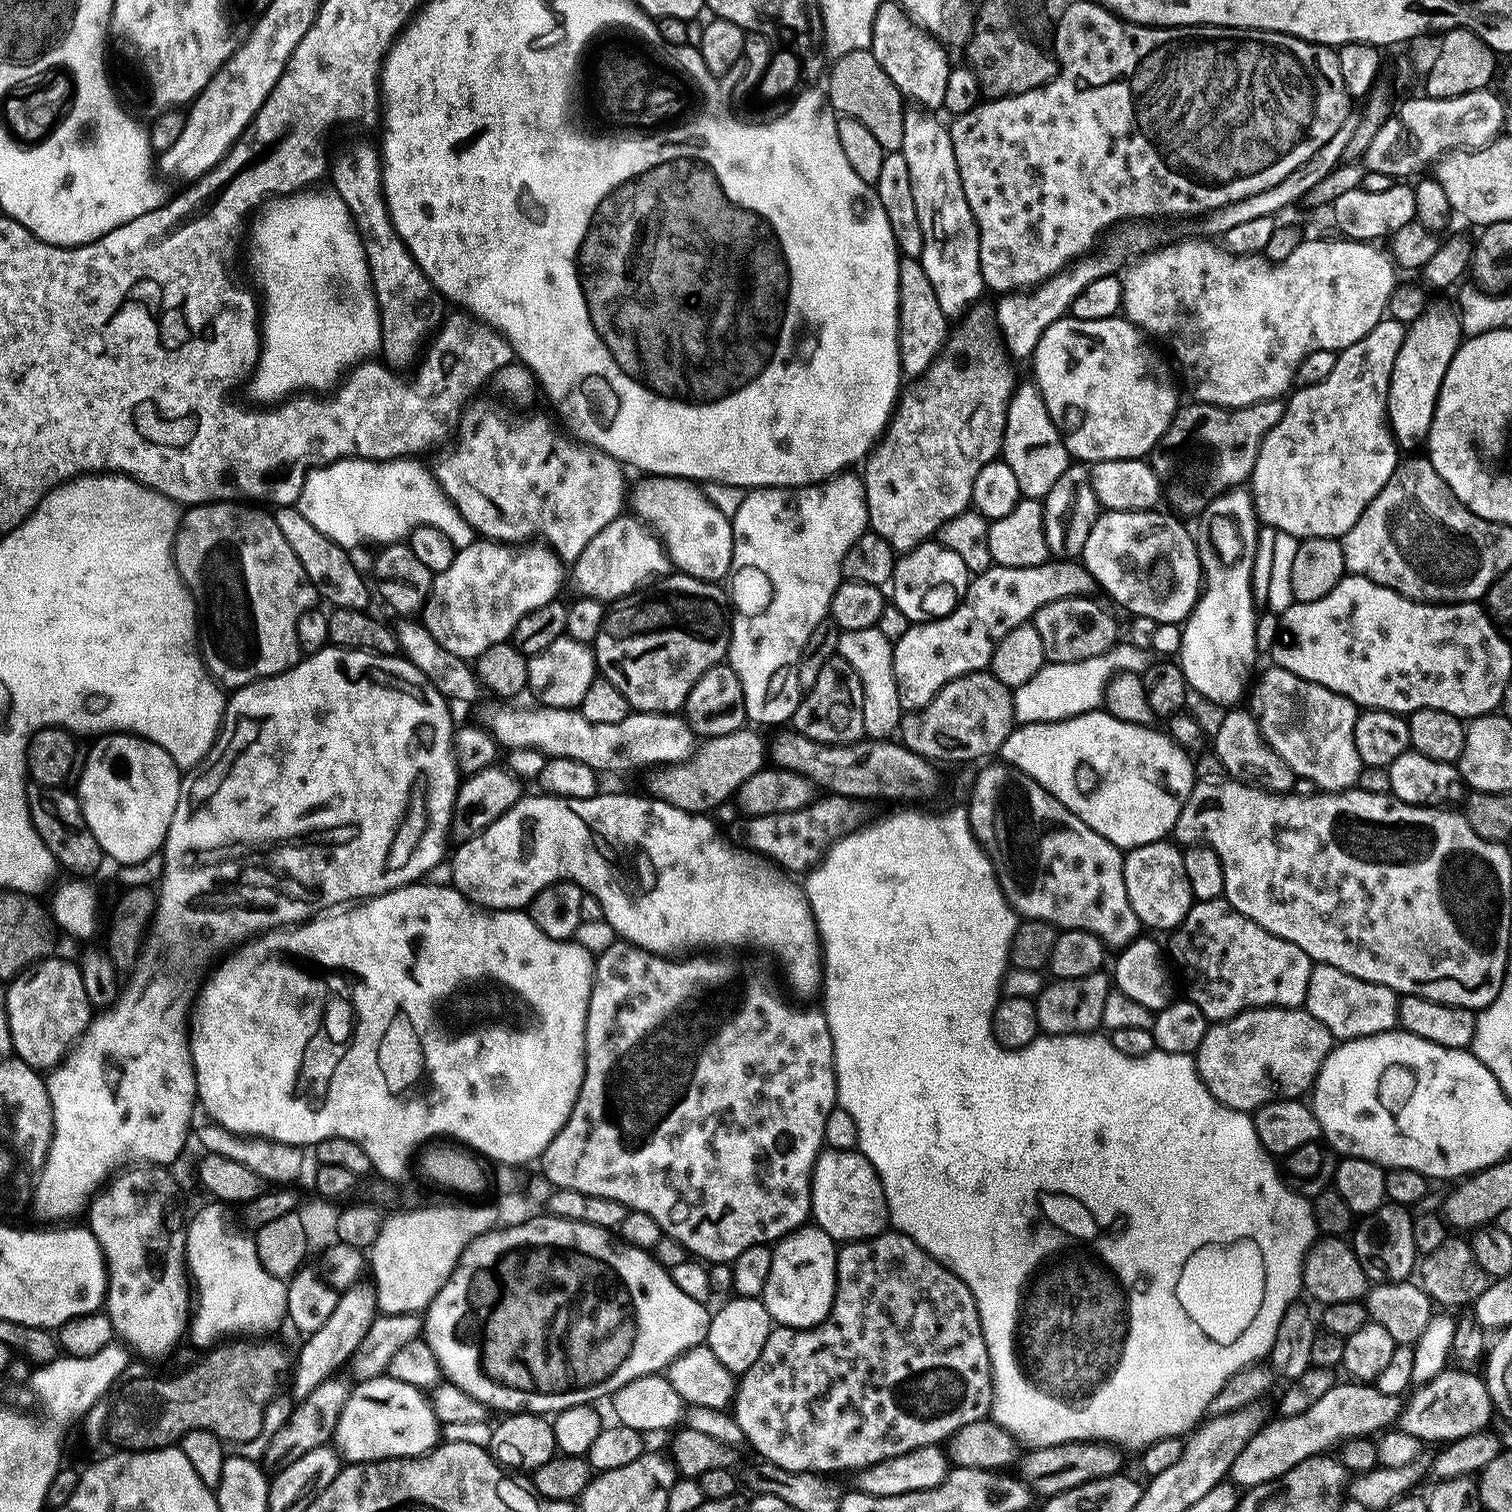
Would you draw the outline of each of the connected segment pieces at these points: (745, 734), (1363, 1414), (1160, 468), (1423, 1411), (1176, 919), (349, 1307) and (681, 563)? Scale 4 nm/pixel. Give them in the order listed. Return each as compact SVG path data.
M745 726L737 732L709 736L697 743L685 760L675 764L661 764L647 769L644 784L647 795L661 800L683 812L693 814L712 814L719 804L735 797L736 791L766 764L766 744L751 727Z
M1337 1382L1318 1398L1318 1402L1302 1410L1302 1414L1284 1416L1280 1420L1269 1419L1244 1447L1242 1454L1238 1454L1232 1464L1231 1479L1247 1489L1265 1484L1286 1474L1286 1470L1298 1466L1298 1462L1306 1458L1327 1453L1339 1442L1371 1437L1371 1432L1379 1433L1391 1425L1388 1424L1391 1420L1393 1423L1397 1419L1402 1408L1401 1397L1382 1394L1368 1382L1347 1383Z
M1263 400L1260 404L1251 404L1245 408L1217 408L1215 404L1191 402L1179 409L1172 417L1170 426L1162 434L1162 438L1153 446L1150 453L1152 470L1160 483L1163 503L1169 504L1177 517L1196 516L1207 513L1212 501L1217 500L1233 490L1252 475L1252 467L1260 449L1260 441L1266 438L1268 431L1275 426L1278 418L1282 418L1285 401Z
M1445 1370L1439 1372L1433 1380L1423 1381L1407 1397L1399 1413L1399 1431L1414 1434L1414 1438L1422 1442L1428 1440L1451 1442L1462 1439L1463 1436L1473 1435L1475 1432L1485 1431L1489 1427L1488 1419L1492 1416L1492 1408L1494 1409L1492 1395L1488 1392L1487 1383L1481 1377L1479 1380L1478 1377L1471 1376L1468 1370L1460 1371L1464 1372Z
M1163 839L1143 844L1131 849L1124 858L1126 894L1130 898L1130 906L1134 906L1134 914L1138 914L1145 929L1179 928L1194 903L1192 883L1188 881L1186 874L1183 851L1175 843L1168 843L1167 839Z
M357 1282L345 1288L335 1297L336 1308L321 1329L313 1332L300 1348L300 1357L296 1360L296 1374L292 1378L291 1395L303 1398L310 1394L324 1380L333 1379L339 1368L343 1369L352 1359L360 1343L366 1338L366 1330L376 1321L376 1289L371 1283Z
M645 475L644 480L640 480L630 488L631 511L639 519L649 525L653 532L660 537L660 542L664 546L664 551L668 554L668 559L673 565L676 564L681 573L685 576L693 576L699 580L710 580L720 582L732 571L732 522L729 517L724 516L712 504L707 495L693 481L682 480L679 476L653 476Z

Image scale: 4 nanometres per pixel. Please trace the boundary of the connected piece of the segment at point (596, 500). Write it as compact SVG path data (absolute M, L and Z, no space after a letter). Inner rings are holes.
M500 416L482 417L465 434L460 449L441 466L438 484L468 524L484 535L481 537L492 542L524 542L536 535L545 536L563 561L575 562L594 534L621 515L620 506L626 502L625 469L614 457L574 443L553 424L544 416L532 416L521 424L507 424Z

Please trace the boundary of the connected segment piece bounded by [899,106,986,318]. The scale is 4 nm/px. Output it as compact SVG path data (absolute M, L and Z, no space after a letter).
M912 107L904 113L904 133L899 152L906 158L906 166L910 166L910 186L914 190L914 206L918 206L918 222L924 235L924 248L920 251L918 259L926 270L926 278L930 278L930 286L934 286L934 294L938 294L938 306L942 306L945 316L956 318L974 304L981 297L980 291L985 291L986 288L980 273L980 235L970 206L966 202L966 194L962 190L949 125L943 124L936 117L939 115L923 107Z

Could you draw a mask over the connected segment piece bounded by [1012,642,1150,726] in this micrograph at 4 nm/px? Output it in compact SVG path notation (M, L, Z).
M1117 642L1110 650L1094 654L1082 662L1069 664L1045 663L1043 668L1030 678L1021 688L1015 689L1012 697L1012 710L1017 725L1045 724L1051 720L1069 720L1083 712L1097 711L1103 705L1104 691L1109 681L1118 672L1138 672L1143 674L1150 663L1150 657L1132 644Z

